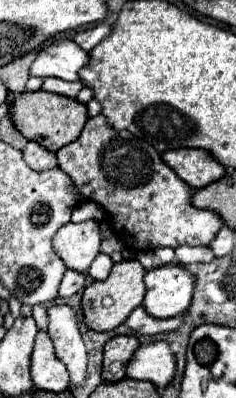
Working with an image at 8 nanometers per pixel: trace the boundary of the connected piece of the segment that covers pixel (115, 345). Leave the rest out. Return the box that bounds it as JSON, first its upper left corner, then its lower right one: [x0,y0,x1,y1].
[102,336,140,382]

